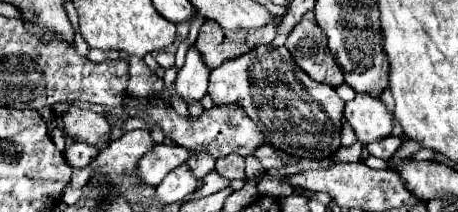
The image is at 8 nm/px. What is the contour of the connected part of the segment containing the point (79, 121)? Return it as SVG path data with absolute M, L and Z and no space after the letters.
M70 107L62 115L62 123L64 123L64 133L68 137L72 137L74 141L84 141L84 143L96 145L100 149L104 149L108 145L110 125L102 115L98 115L90 109Z

